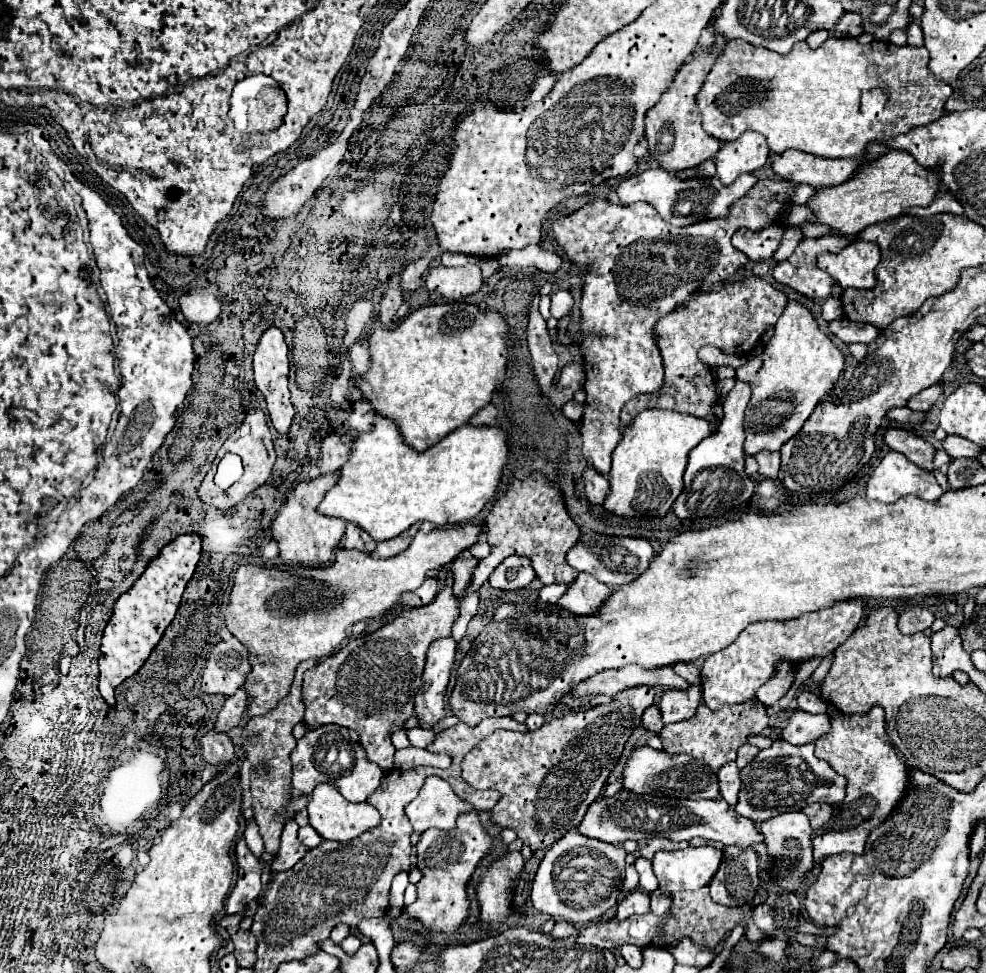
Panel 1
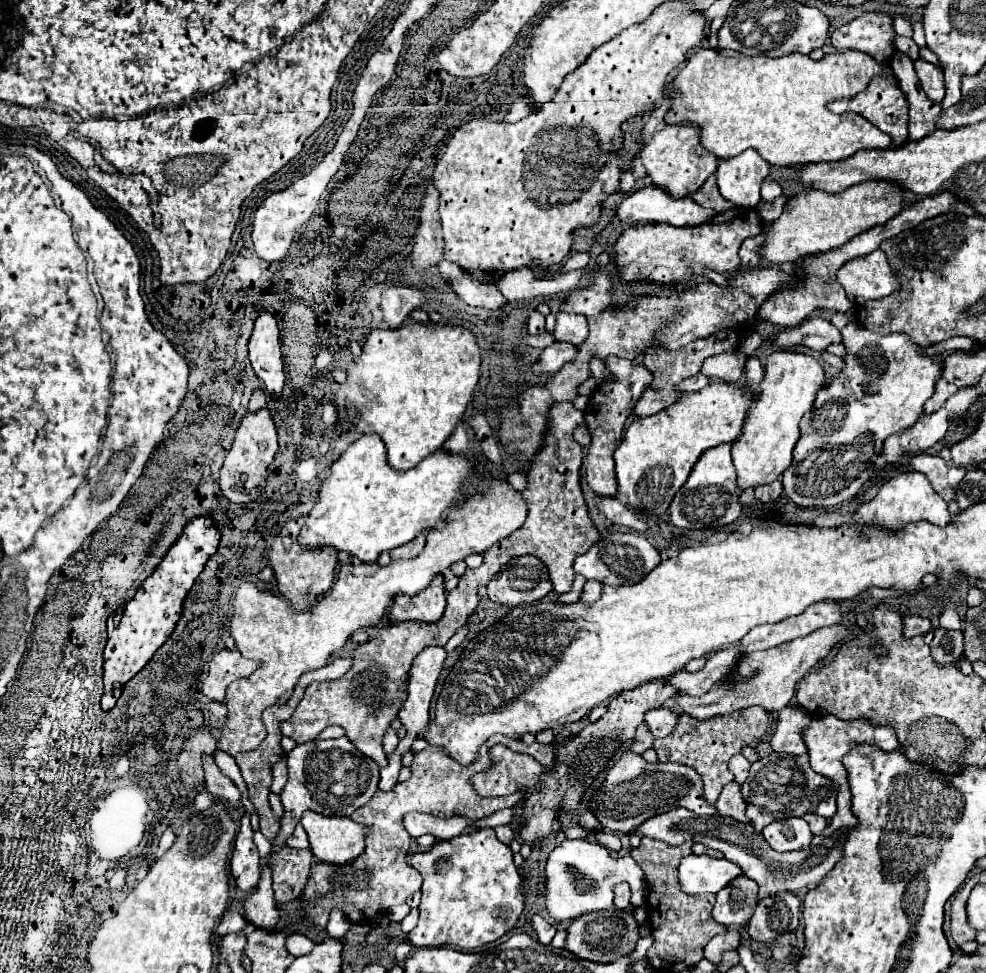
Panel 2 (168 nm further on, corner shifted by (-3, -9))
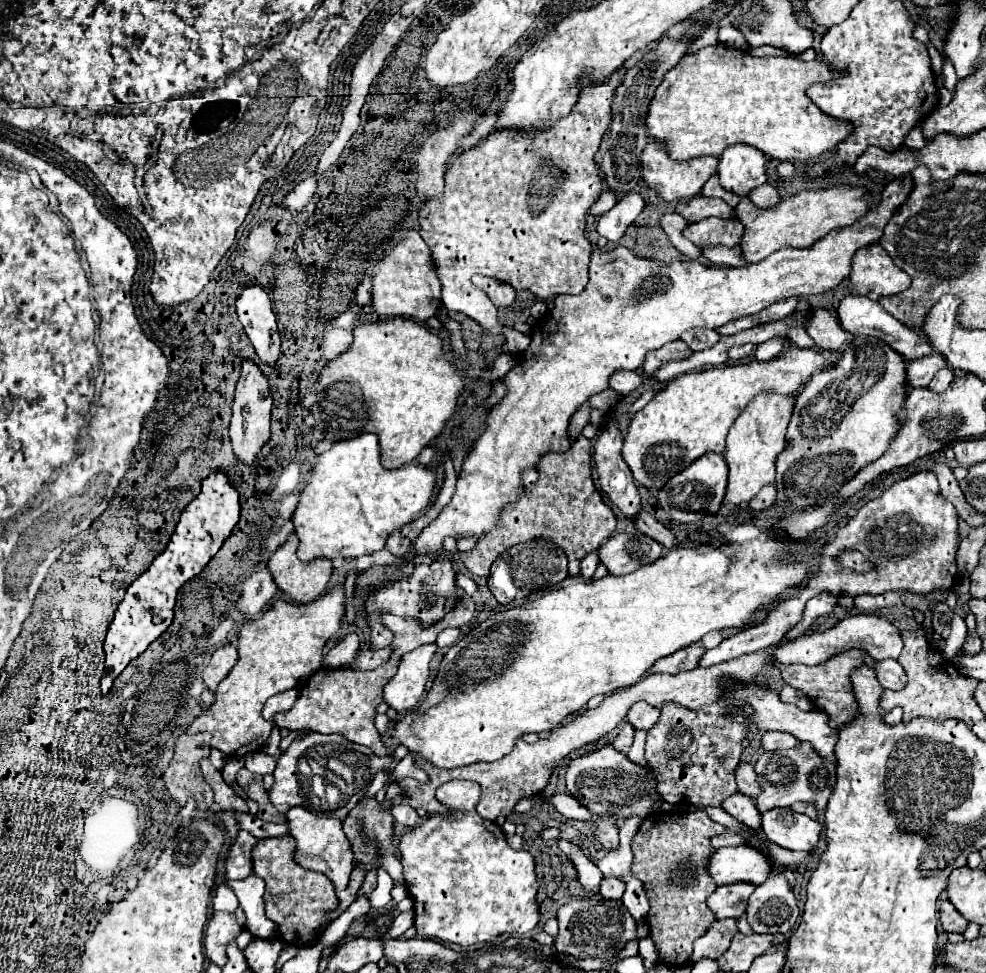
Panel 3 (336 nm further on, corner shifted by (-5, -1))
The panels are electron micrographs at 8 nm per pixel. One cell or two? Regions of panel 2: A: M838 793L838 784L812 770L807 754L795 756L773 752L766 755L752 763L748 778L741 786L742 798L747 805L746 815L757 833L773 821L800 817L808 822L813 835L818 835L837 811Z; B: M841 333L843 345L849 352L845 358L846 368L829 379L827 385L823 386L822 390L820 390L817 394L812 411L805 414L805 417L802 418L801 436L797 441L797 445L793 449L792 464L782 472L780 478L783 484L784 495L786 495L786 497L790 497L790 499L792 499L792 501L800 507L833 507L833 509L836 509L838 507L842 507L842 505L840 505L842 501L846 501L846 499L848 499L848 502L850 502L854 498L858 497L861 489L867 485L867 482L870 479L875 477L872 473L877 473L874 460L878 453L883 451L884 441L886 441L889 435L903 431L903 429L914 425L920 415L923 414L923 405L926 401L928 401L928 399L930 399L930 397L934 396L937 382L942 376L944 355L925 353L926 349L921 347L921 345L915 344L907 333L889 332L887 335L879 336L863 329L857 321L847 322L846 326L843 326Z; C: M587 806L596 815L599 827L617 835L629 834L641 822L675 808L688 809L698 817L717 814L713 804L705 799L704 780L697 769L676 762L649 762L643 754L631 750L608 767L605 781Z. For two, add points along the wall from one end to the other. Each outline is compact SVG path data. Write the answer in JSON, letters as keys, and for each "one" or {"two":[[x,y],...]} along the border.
{"A":{"two":[[803,817],[806,813],[814,812],[827,819]]},"B":"one","C":"one"}

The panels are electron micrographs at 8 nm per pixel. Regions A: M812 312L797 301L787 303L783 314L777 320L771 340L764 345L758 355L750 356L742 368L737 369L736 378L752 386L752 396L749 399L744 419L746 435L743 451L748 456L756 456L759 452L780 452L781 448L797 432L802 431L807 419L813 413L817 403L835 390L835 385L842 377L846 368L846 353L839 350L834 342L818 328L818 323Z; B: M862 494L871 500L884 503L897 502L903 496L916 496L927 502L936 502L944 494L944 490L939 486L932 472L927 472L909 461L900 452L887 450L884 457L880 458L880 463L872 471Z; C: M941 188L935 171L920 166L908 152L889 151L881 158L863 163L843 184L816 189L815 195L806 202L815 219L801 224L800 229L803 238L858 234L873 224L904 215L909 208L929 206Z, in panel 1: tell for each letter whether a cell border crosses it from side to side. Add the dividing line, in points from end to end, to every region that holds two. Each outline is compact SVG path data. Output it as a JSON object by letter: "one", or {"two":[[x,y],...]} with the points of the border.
{"A":"one","B":"one","C":"one"}

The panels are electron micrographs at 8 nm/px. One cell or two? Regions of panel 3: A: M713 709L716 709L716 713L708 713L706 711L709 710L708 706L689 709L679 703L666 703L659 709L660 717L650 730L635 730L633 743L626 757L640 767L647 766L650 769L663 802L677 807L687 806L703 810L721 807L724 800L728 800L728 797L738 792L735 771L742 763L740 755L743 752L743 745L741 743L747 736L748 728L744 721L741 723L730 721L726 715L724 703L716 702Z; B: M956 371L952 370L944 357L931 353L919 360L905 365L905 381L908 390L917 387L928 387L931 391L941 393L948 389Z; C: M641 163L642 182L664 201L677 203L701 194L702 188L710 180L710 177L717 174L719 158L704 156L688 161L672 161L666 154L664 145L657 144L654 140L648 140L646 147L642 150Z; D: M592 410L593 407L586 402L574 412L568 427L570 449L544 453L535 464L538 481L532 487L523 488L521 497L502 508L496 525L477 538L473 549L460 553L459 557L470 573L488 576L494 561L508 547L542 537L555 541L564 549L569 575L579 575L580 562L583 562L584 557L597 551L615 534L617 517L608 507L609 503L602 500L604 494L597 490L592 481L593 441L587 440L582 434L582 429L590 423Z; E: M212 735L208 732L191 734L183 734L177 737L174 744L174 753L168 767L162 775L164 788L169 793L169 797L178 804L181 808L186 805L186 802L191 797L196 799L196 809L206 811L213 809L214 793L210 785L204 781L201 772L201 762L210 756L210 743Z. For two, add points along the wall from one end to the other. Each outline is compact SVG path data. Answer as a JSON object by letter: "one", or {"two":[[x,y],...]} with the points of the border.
{"A":{"two":[[647,730],[644,742],[644,757],[647,765]]},"B":{"two":[[949,367],[940,368],[933,375],[927,386]]},"C":"one","D":"one","E":"one"}

